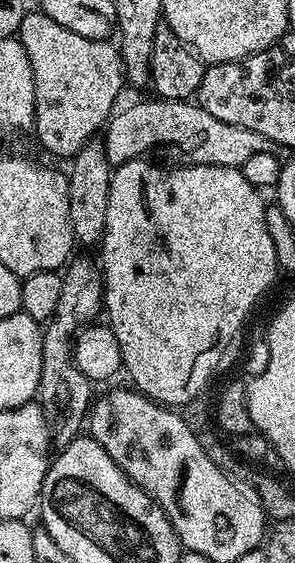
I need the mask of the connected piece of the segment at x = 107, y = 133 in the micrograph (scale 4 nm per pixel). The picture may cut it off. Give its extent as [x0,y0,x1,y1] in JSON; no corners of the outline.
[103,99,274,169]

